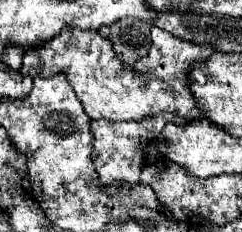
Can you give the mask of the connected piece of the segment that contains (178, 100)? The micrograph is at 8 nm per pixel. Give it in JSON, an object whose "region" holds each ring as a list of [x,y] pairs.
{"region":[[[64,27],[64,31],[44,43],[44,47],[28,51],[28,55],[24,55],[20,73],[28,77],[54,77],[58,73],[64,73],[76,91],[76,97],[82,101],[84,113],[90,119],[142,121],[160,111],[172,111],[188,119],[196,119],[196,115],[200,115],[200,109],[188,91],[184,71],[188,71],[188,63],[196,63],[196,59],[208,59],[212,53],[212,47],[200,47],[176,39],[160,27],[152,27],[150,53],[128,67],[116,57],[112,41],[108,37],[102,37],[96,29]]]}

